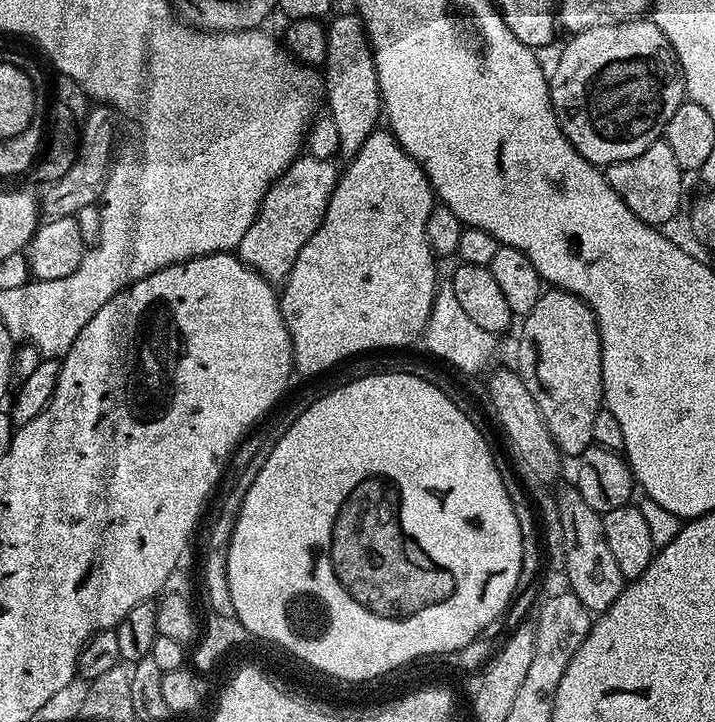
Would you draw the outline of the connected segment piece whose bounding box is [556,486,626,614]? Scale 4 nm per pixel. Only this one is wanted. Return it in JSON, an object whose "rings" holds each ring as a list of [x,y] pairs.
{"rings":[[[575,486],[561,490],[560,497],[556,500],[556,512],[560,515],[560,536],[564,539],[562,569],[569,576],[571,592],[589,612],[604,612],[626,586],[622,570],[618,570],[618,562],[614,562],[614,554],[610,554],[610,546],[606,543],[604,517],[586,506],[586,498],[582,498]]]}

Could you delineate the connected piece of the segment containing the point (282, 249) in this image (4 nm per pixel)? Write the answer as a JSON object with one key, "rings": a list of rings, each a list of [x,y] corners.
{"rings":[[[307,154],[297,156],[264,195],[254,222],[240,243],[240,261],[262,274],[262,278],[269,280],[272,285],[283,285],[294,266],[294,258],[298,258],[298,250],[302,250],[302,246],[310,242],[310,234],[318,230],[332,192],[336,189],[337,179],[338,168],[330,161]]]}

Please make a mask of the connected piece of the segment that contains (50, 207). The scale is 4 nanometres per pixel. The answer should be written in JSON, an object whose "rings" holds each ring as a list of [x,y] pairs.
{"rings":[[[107,106],[91,109],[80,134],[77,160],[60,181],[54,181],[43,189],[42,212],[45,217],[76,216],[82,210],[82,206],[90,206],[103,197],[108,181],[108,169],[114,163],[112,147],[116,144],[116,124],[111,120],[111,116],[114,116],[113,109]]]}

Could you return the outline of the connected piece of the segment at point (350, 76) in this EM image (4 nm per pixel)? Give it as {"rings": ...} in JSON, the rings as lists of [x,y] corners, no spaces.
{"rings":[[[359,15],[331,17],[332,24],[327,25],[326,58],[322,65],[322,92],[328,95],[328,112],[332,115],[332,124],[336,127],[336,140],[340,143],[340,152],[344,158],[351,158],[362,150],[362,142],[370,138],[372,132],[377,131],[382,120],[382,105],[380,103],[380,87],[378,74],[372,57],[372,45],[368,43],[368,31],[364,29],[364,21]]]}

